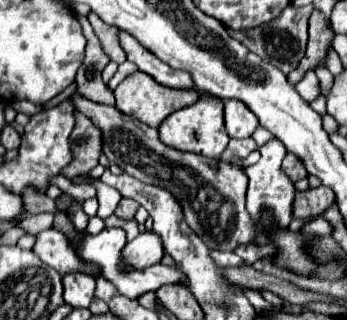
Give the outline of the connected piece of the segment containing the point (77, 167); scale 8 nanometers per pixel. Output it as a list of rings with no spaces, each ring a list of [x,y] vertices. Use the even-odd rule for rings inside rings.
[[[82,113],[76,117],[76,127],[70,135],[72,163],[62,169],[62,175],[68,179],[86,175],[92,167],[98,165],[102,155],[102,131]]]

